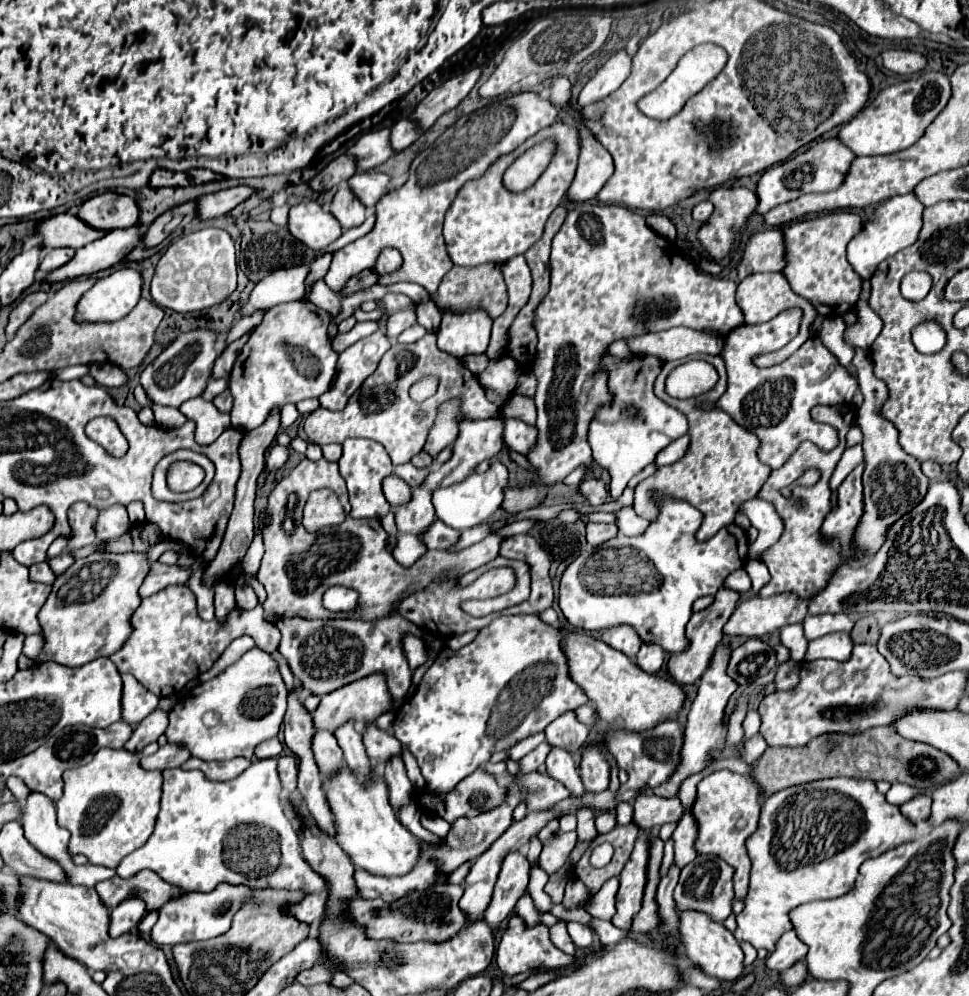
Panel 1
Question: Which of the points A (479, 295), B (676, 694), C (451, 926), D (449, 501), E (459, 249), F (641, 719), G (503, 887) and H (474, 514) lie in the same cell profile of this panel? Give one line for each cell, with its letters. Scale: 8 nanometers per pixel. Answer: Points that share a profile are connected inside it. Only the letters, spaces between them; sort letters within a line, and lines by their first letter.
A
B F
C
D H
E
G

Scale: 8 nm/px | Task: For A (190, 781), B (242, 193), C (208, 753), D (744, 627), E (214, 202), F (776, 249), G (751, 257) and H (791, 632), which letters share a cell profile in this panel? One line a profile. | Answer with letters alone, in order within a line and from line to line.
A
B E
C
D
F G
H

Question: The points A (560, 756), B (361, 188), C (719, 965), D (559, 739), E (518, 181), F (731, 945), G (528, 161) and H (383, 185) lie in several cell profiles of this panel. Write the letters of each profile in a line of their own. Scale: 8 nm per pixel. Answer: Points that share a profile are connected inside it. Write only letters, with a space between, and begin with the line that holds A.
A
B H
C F
D
E G

